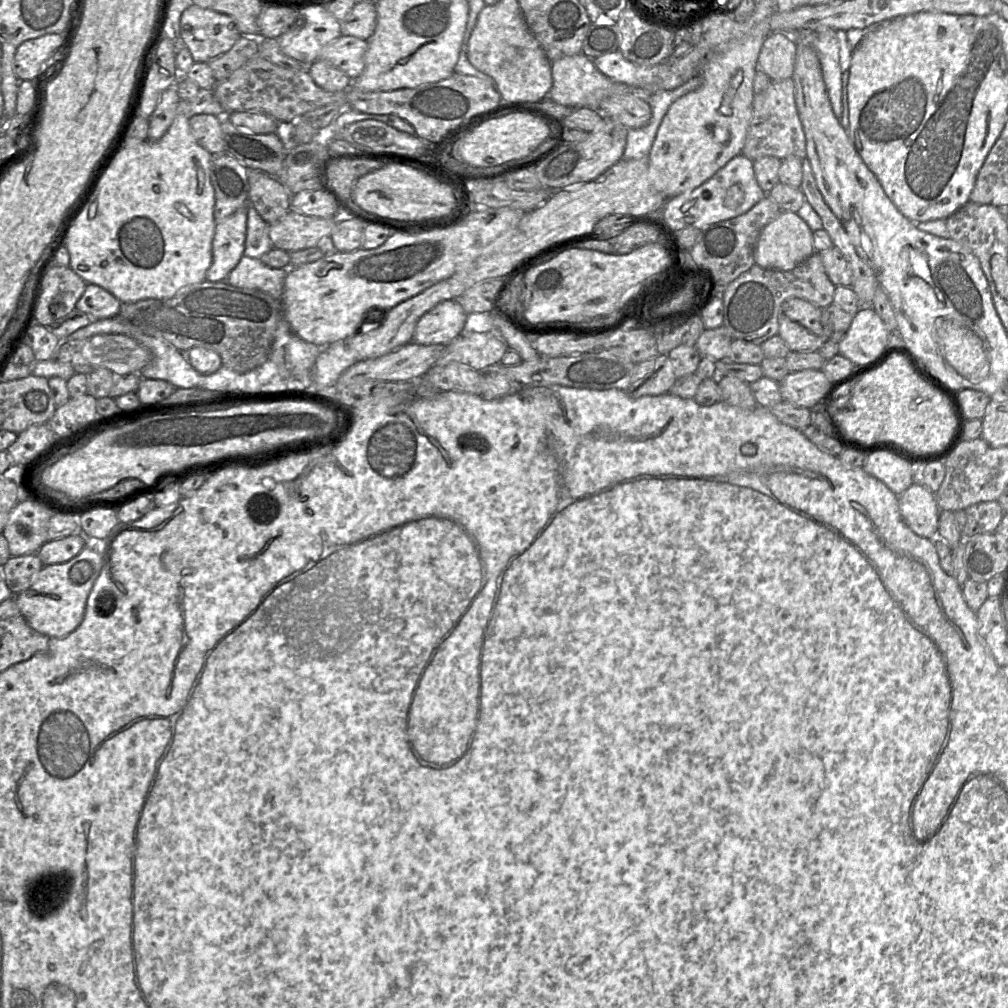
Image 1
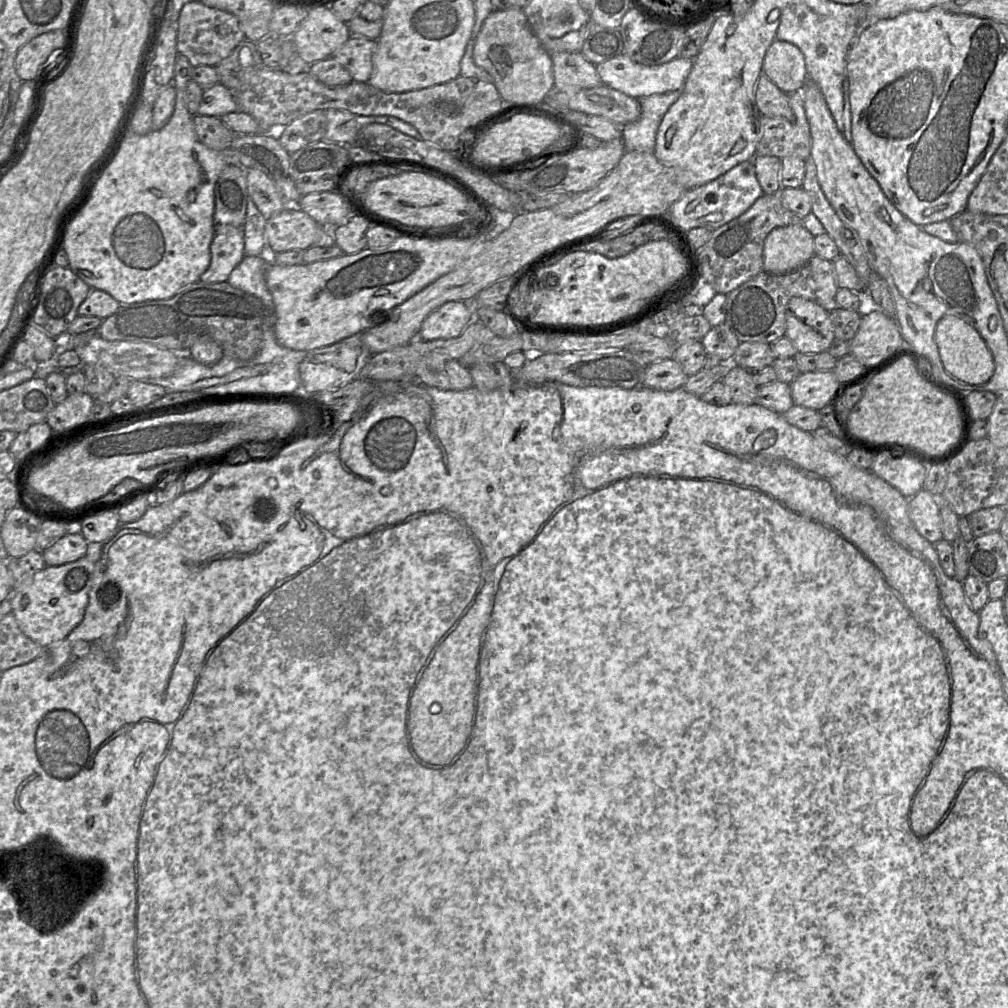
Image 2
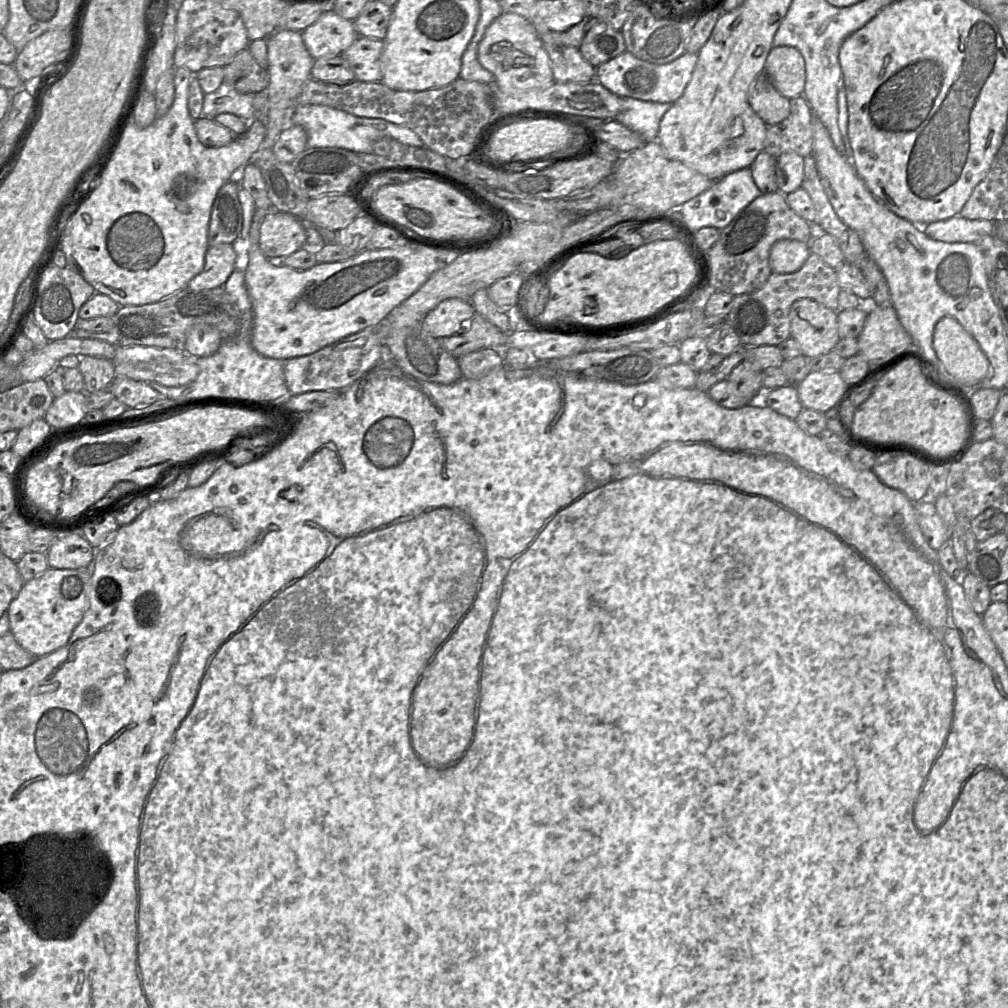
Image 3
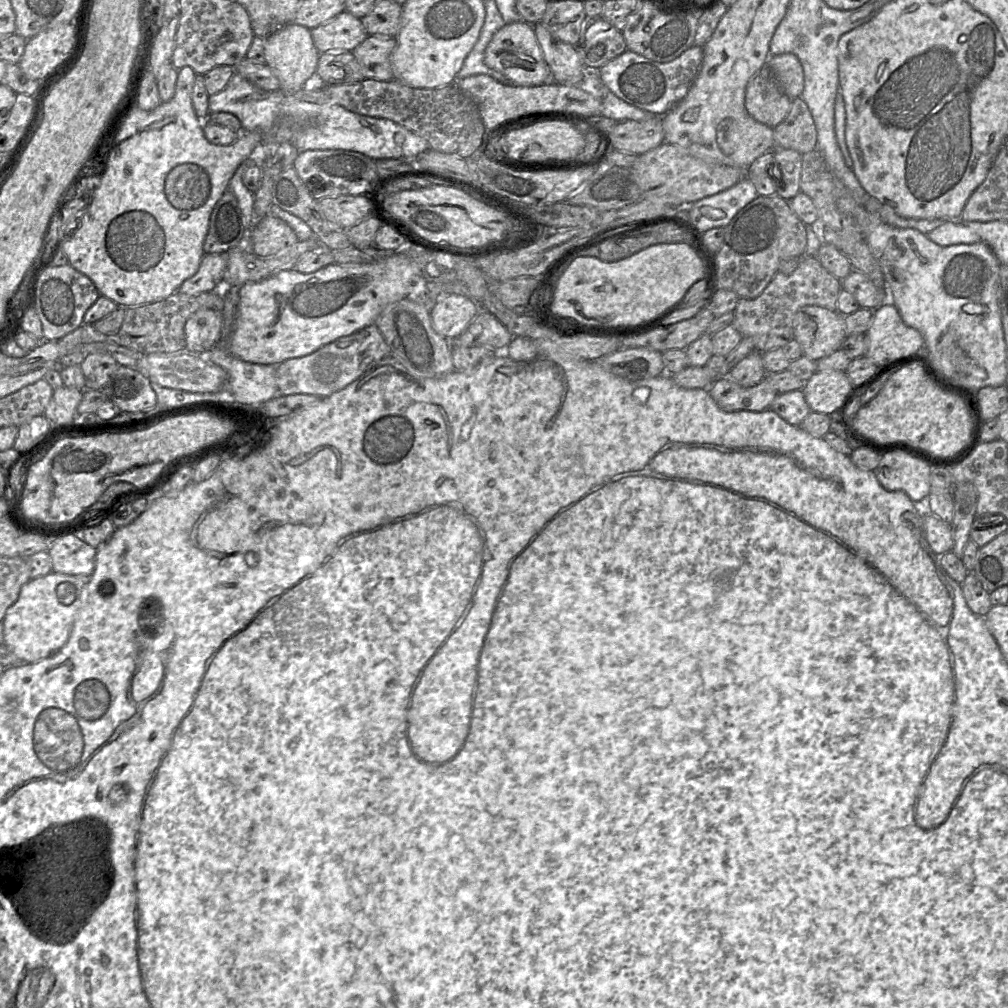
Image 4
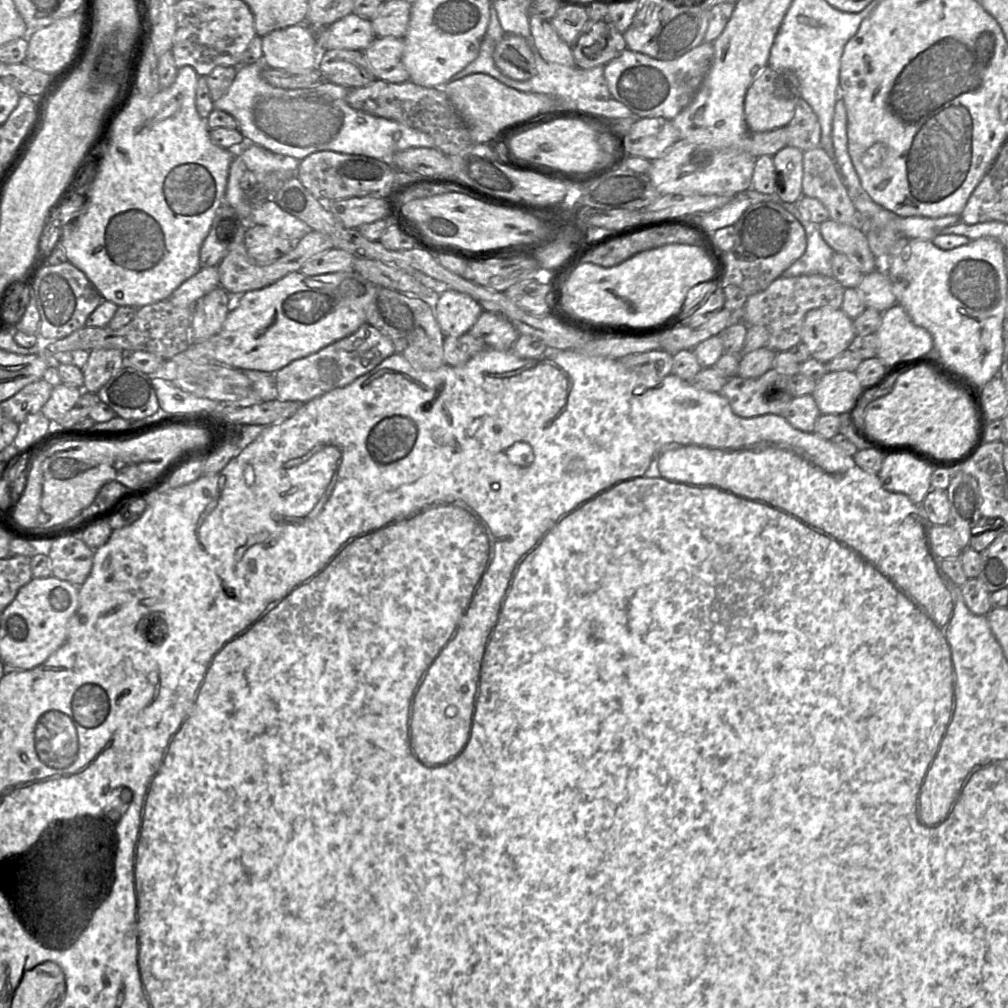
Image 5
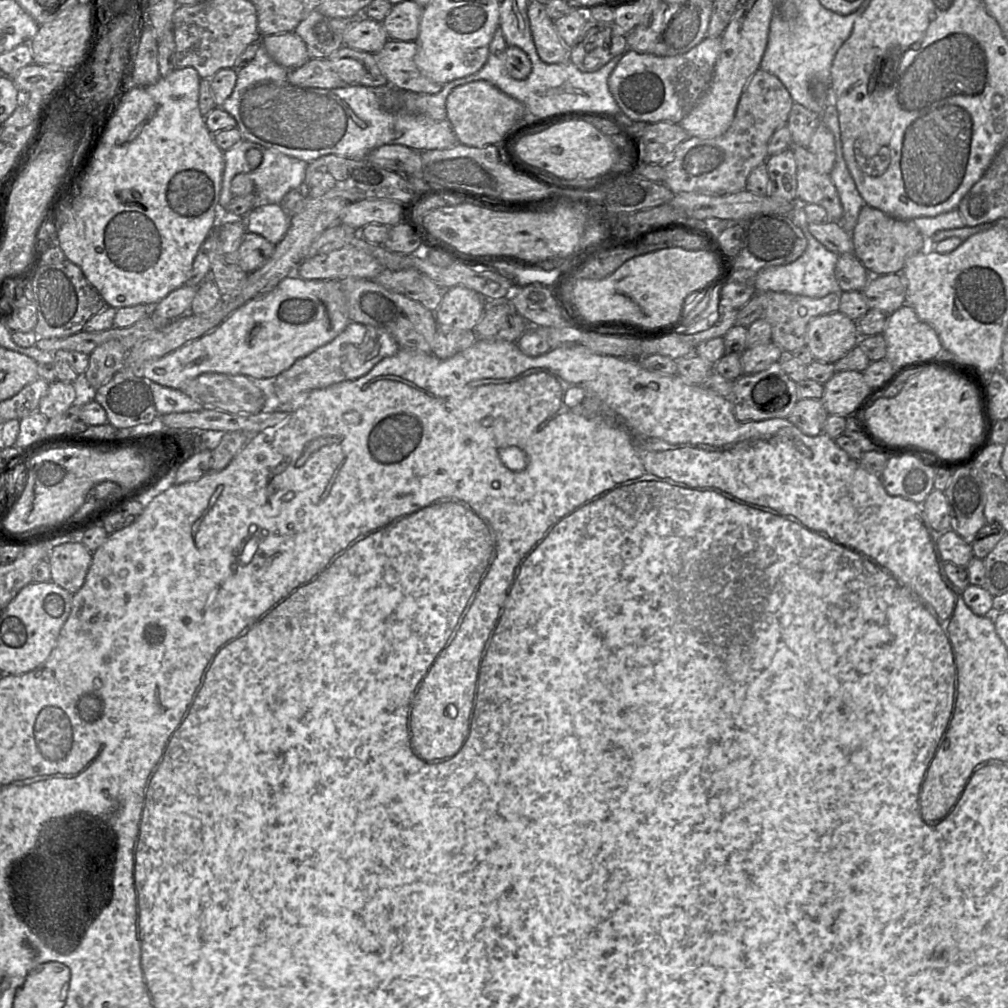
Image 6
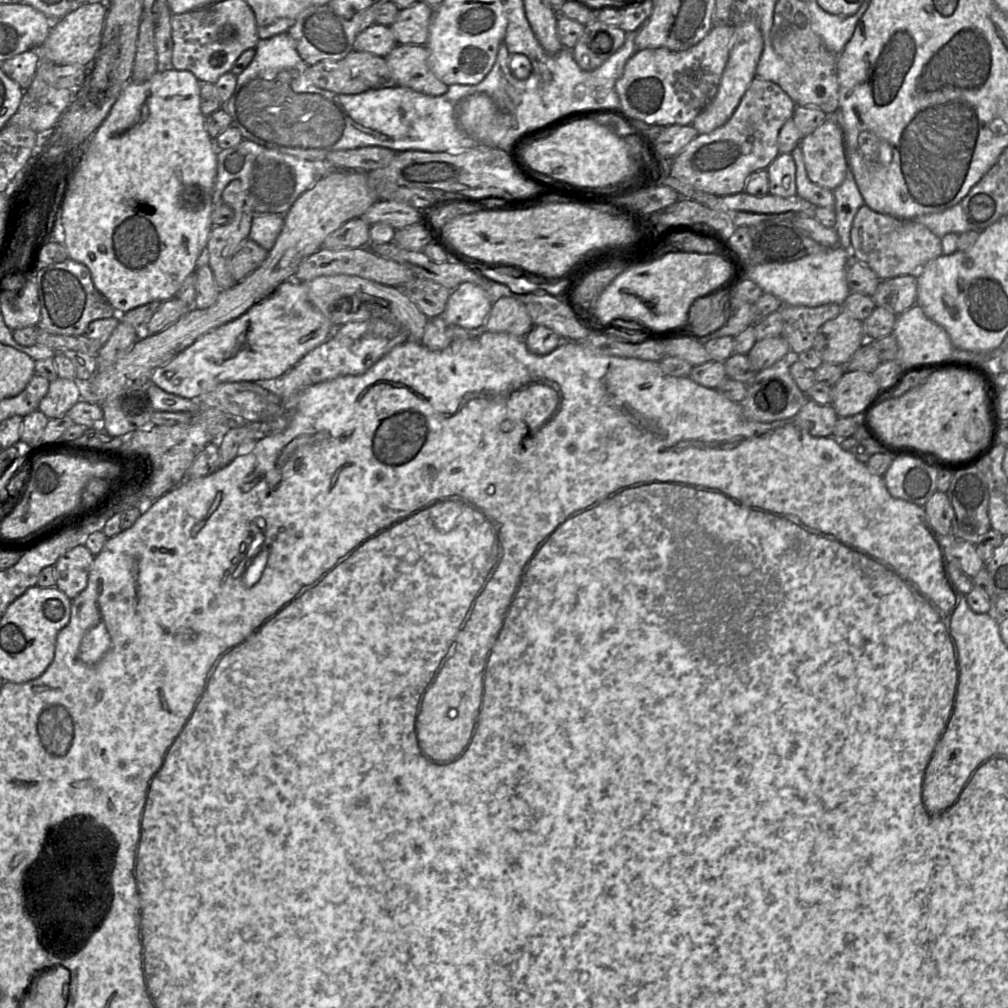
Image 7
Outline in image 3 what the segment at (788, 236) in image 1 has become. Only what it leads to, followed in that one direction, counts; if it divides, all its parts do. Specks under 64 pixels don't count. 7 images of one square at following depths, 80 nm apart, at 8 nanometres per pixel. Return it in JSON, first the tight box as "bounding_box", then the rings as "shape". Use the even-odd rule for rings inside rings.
{"bounding_box":[769,239,811,273],"shape":[[[794,239],[775,242],[769,255],[769,263],[774,273],[794,273],[806,262],[811,253],[810,243]]]}

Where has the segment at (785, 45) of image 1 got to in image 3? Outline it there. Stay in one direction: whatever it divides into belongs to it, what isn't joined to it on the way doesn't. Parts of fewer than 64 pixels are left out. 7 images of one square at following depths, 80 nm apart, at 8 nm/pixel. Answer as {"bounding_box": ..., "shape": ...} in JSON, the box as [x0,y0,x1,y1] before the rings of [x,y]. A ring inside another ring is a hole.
{"bounding_box":[764,46,805,99],"shape":[[[772,46],[764,64],[764,72],[775,89],[784,97],[791,99],[803,95],[805,63],[796,48]]]}

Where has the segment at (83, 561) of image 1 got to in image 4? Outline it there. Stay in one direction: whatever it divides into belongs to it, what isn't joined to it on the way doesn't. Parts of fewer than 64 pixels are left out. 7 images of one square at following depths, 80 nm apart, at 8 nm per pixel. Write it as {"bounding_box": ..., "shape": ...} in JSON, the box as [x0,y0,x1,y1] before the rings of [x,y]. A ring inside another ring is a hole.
{"bounding_box":[3,572,89,663],"shape":[[[50,572],[31,578],[22,586],[17,600],[7,609],[3,619],[4,644],[21,663],[42,660],[66,644],[83,603],[89,577]]]}

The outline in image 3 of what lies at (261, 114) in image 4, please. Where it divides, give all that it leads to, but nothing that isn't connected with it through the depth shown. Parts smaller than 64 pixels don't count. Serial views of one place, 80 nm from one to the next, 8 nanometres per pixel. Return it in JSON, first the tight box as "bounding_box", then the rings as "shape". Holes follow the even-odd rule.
{"bounding_box":[201,82,424,153],"shape":[[[223,82],[216,91],[204,95],[201,118],[214,119],[221,113],[230,113],[250,122],[255,119],[252,94],[238,92]],[[297,105],[291,118],[291,125],[301,126],[305,130],[307,133],[307,148],[336,147],[354,153],[372,153],[373,144],[384,137],[391,137],[409,146],[424,146],[418,135],[409,128],[396,125],[384,119],[358,117],[324,105]]]}

